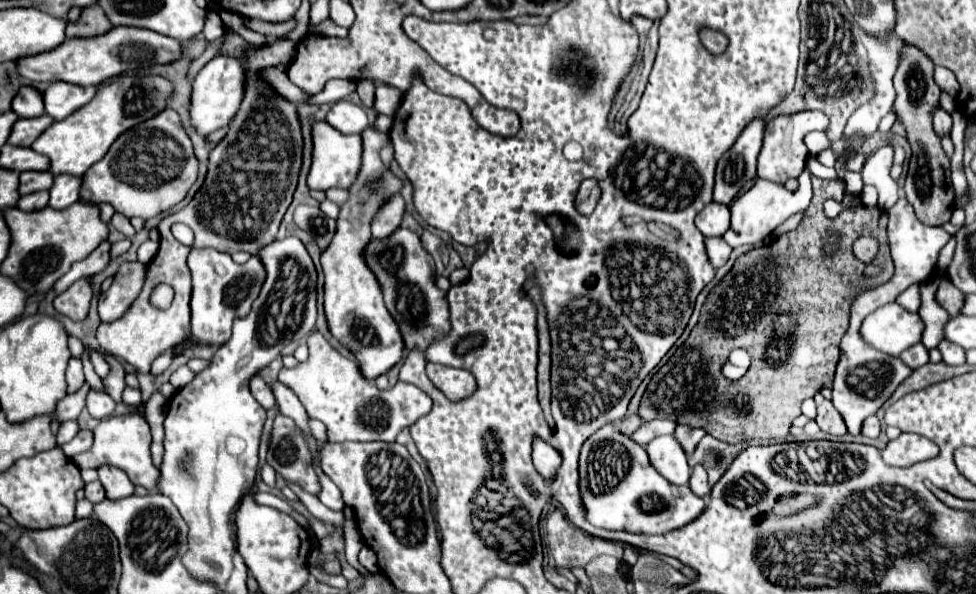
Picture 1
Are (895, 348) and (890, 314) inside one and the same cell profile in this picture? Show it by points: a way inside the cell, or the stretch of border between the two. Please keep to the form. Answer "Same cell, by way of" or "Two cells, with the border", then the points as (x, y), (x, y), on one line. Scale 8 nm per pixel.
Same cell, by way of (889, 331)

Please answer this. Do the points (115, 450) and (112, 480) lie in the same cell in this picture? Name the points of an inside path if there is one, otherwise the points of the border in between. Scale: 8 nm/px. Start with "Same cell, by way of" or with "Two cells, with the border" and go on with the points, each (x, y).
Two cells, with the border (96, 469), (103, 465), (119, 467), (119, 469), (127, 473), (135, 486)

